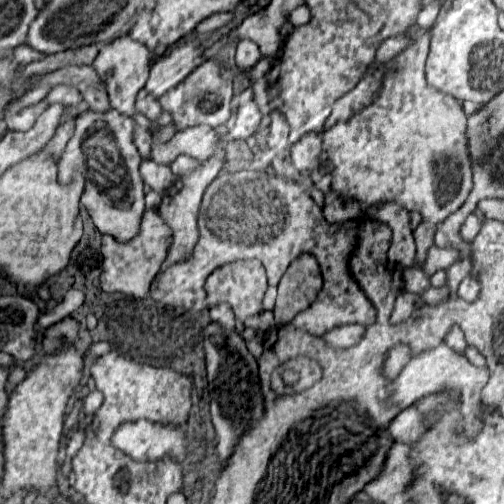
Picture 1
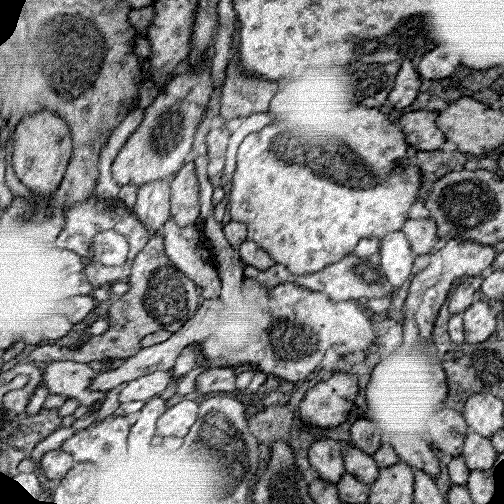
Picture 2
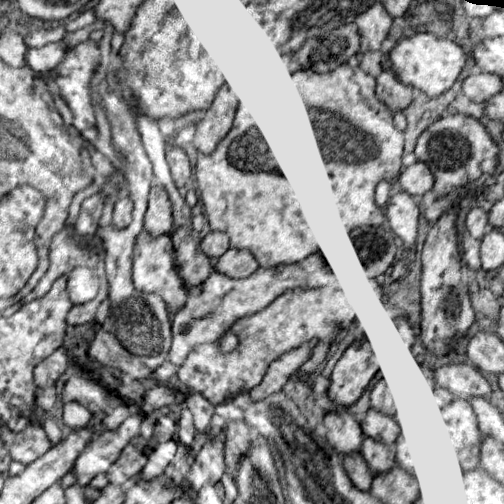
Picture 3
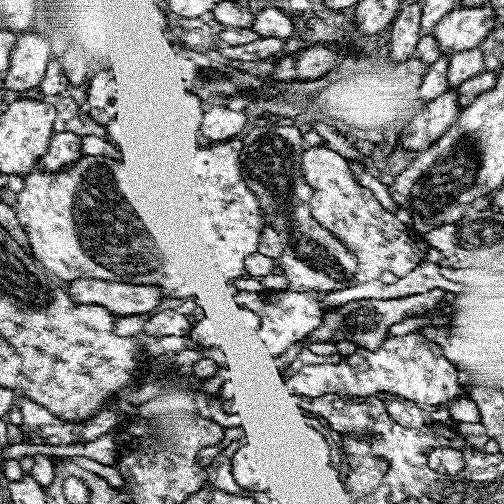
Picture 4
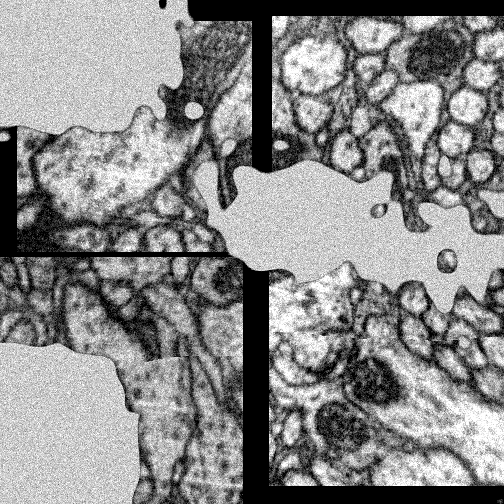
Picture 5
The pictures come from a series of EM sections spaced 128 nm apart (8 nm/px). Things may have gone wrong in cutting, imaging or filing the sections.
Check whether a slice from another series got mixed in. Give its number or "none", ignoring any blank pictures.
1

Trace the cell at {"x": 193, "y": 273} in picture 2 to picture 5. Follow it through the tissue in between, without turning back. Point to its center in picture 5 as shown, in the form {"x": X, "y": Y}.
{"x": 148, "y": 268}

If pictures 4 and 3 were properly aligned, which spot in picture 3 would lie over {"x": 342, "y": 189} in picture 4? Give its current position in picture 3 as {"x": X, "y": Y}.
{"x": 285, "y": 335}

